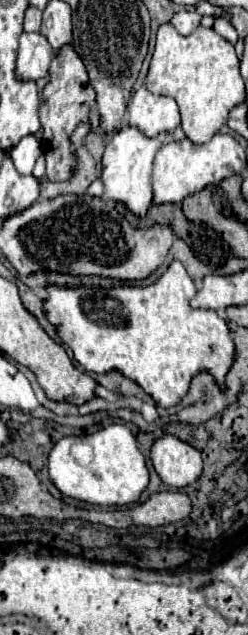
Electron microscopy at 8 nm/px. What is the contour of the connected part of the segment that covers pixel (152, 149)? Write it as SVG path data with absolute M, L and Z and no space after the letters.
M123 127L119 133L113 133L105 155L103 155L103 185L105 185L105 199L113 199L119 203L125 203L127 209L139 217L147 213L151 207L151 171L153 171L153 159L161 145L169 143L173 135L177 133L177 141L185 139L185 133L181 127L177 127L171 133L161 133L153 139L145 137L135 127Z

